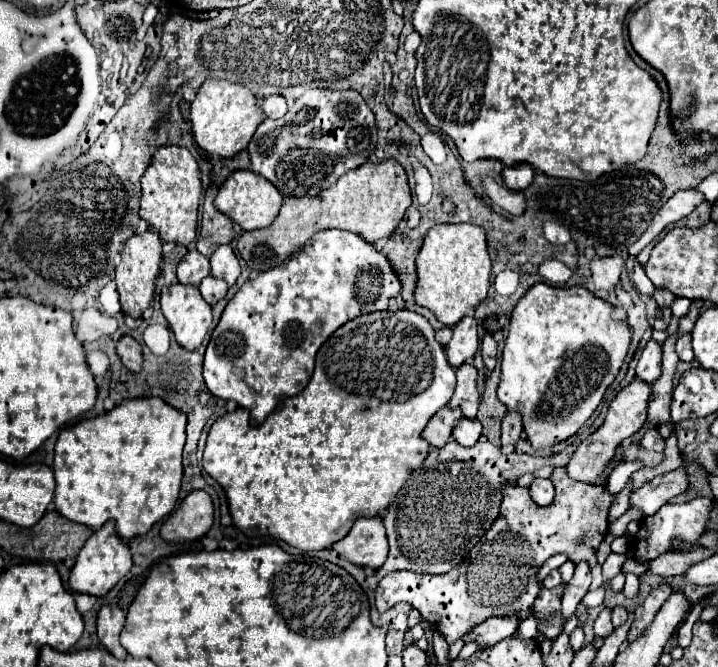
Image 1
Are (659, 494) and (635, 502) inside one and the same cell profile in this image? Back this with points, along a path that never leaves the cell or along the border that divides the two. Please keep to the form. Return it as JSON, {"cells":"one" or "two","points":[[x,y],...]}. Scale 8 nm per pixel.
{"cells":"one","points":[[647,498]]}

